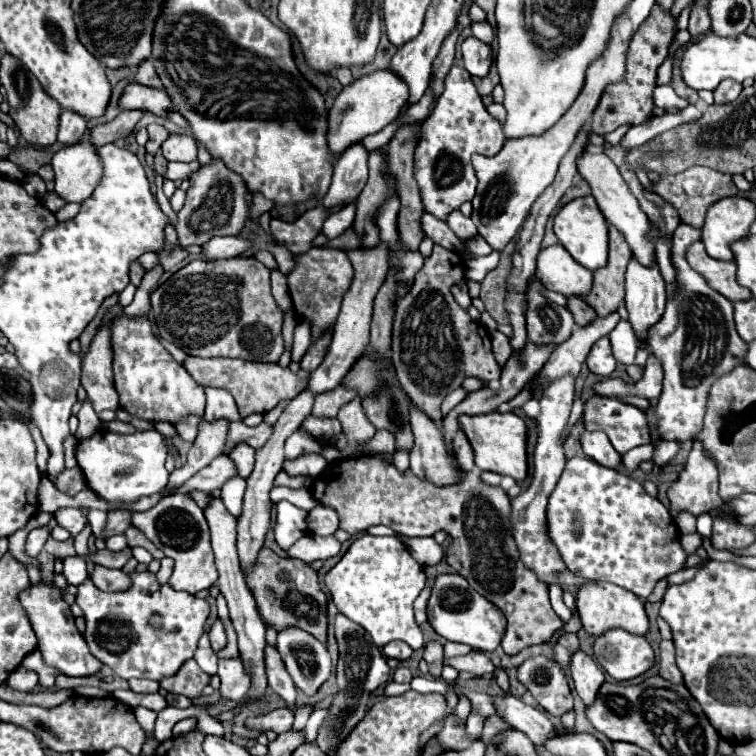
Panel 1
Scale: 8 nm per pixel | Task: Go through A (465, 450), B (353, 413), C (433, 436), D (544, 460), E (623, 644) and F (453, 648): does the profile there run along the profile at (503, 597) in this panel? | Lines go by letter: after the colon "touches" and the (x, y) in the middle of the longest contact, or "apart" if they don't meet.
A: touches (466, 471)
B: touches (352, 456)
C: touches (433, 481)
D: touches (517, 549)
E: apart
F: apart

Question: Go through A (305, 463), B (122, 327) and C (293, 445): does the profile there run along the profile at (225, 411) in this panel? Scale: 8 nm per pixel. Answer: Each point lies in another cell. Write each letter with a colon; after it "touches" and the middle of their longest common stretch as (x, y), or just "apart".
A: apart
B: touches (205, 402)
C: apart

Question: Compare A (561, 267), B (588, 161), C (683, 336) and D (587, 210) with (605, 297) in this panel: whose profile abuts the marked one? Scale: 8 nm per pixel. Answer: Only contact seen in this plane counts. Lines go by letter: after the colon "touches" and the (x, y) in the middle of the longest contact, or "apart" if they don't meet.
A: touches (592, 285)
B: touches (624, 237)
C: apart
D: touches (607, 250)

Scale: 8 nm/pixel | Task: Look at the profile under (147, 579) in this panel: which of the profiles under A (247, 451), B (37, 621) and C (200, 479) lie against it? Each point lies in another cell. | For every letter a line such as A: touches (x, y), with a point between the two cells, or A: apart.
A: apart
B: touches (90, 651)
C: apart

